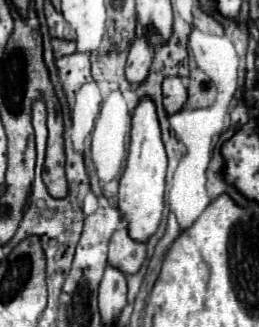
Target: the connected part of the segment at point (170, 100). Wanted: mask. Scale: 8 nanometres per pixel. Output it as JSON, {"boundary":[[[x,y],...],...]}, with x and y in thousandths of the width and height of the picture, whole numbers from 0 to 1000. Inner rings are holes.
{"boundary":[[[641,235],[625,248],[625,291],[633,291],[633,333],[649,352],[664,352],[710,327],[726,303],[726,272],[695,235]]]}

